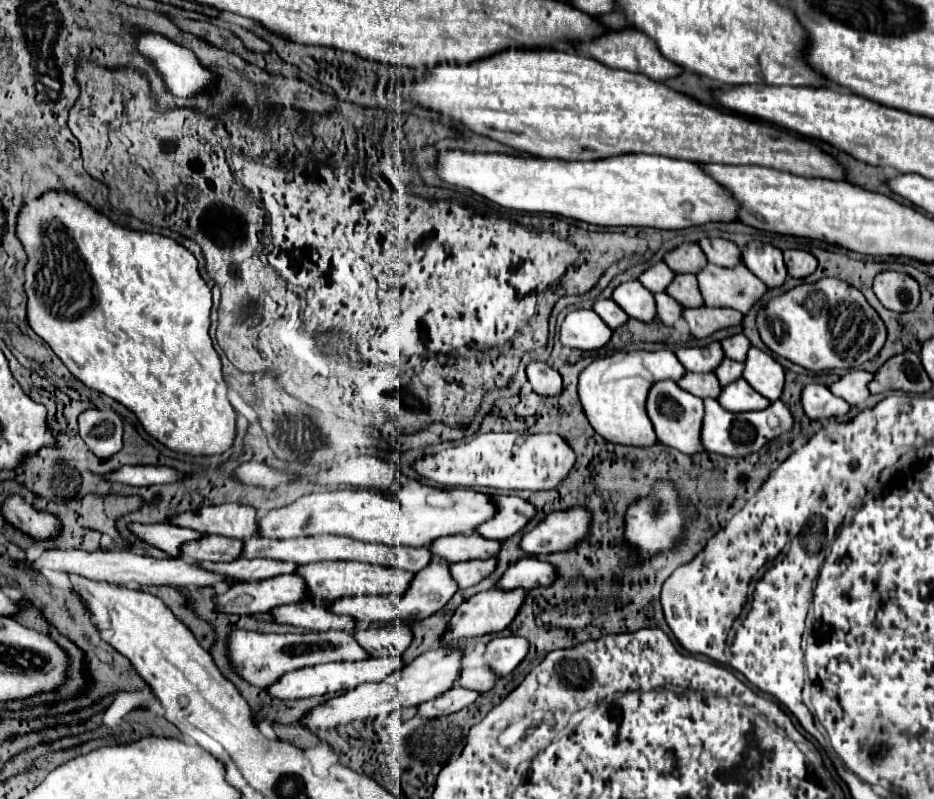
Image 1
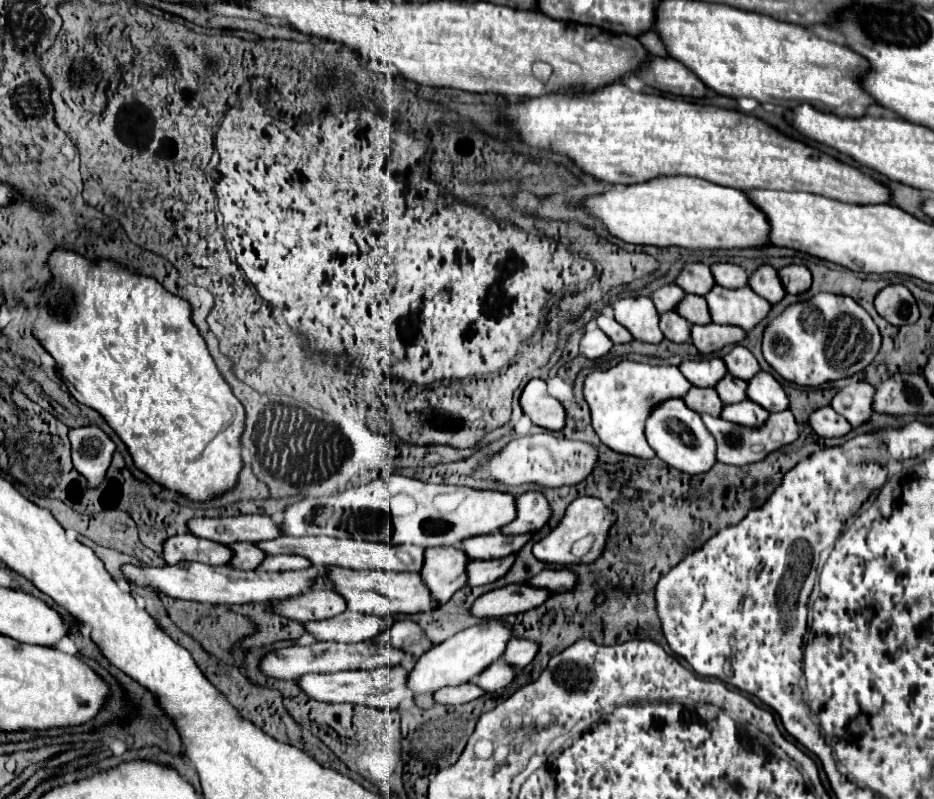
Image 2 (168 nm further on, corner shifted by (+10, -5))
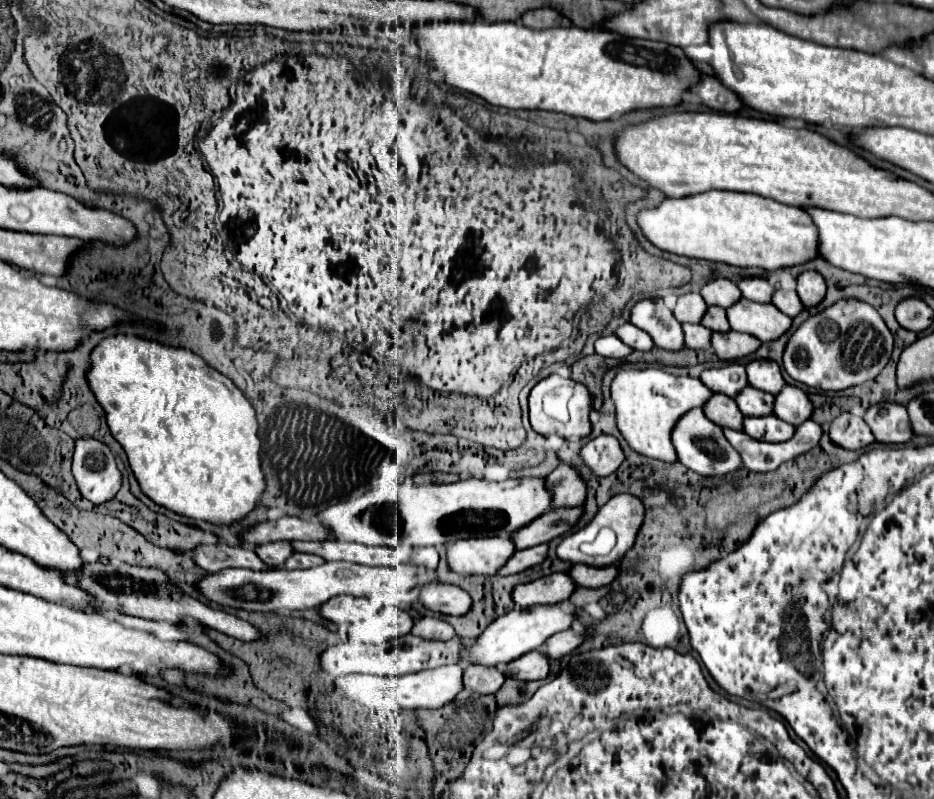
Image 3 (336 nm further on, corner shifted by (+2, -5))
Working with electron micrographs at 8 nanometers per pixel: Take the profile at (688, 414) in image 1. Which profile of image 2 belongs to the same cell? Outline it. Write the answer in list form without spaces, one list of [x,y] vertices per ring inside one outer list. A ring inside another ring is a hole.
[[[680,398],[664,400],[650,410],[646,420],[646,440],[660,460],[680,472],[702,474],[716,462],[716,444],[712,444],[712,434],[706,432],[700,414],[690,410]]]

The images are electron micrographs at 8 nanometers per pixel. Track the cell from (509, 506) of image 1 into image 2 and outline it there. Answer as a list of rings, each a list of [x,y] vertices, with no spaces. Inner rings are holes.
[[[526,492],[520,498],[516,498],[516,518],[500,528],[500,534],[504,536],[518,536],[540,530],[546,520],[550,518],[548,502],[540,492]]]

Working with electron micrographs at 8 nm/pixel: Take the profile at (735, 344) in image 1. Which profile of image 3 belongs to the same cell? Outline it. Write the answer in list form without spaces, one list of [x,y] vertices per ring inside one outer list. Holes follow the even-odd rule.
[[[754,360],[746,366],[746,372],[748,372],[750,386],[754,386],[762,392],[776,396],[786,386],[786,382],[780,374],[780,366],[774,360]]]

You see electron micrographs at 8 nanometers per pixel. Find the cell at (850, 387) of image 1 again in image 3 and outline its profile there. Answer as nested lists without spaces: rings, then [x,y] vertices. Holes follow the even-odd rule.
[[[884,402],[870,406],[864,414],[864,422],[870,426],[880,444],[906,444],[914,436],[908,412],[900,404]]]

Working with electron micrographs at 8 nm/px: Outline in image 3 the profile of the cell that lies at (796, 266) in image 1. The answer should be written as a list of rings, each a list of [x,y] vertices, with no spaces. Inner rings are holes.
[[[814,270],[802,272],[802,274],[798,276],[798,288],[796,288],[796,292],[798,292],[802,304],[804,304],[806,308],[810,308],[810,306],[816,306],[816,304],[820,304],[820,302],[824,300],[826,282],[824,282],[824,278],[822,278],[818,272],[814,272]]]

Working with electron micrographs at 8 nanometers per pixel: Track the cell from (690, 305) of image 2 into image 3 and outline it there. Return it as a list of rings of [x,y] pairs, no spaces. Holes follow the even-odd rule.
[[[710,306],[706,316],[704,316],[704,320],[702,320],[702,326],[710,328],[714,332],[728,332],[730,324],[728,324],[728,318],[726,318],[726,310]]]

